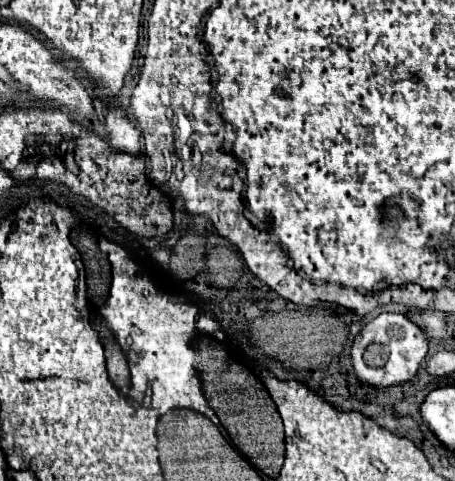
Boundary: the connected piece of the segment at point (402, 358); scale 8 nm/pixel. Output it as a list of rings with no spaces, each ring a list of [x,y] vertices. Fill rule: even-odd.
[[[380,313],[374,321],[366,323],[360,335],[356,337],[354,347],[352,347],[352,361],[354,361],[354,371],[360,381],[370,383],[374,387],[390,387],[390,385],[400,385],[400,383],[410,381],[418,373],[420,363],[424,361],[426,353],[428,353],[428,335],[416,323],[412,323],[406,315],[400,315],[400,313]],[[372,343],[384,343],[390,347],[390,359],[380,369],[368,367],[362,357],[366,347]]]

